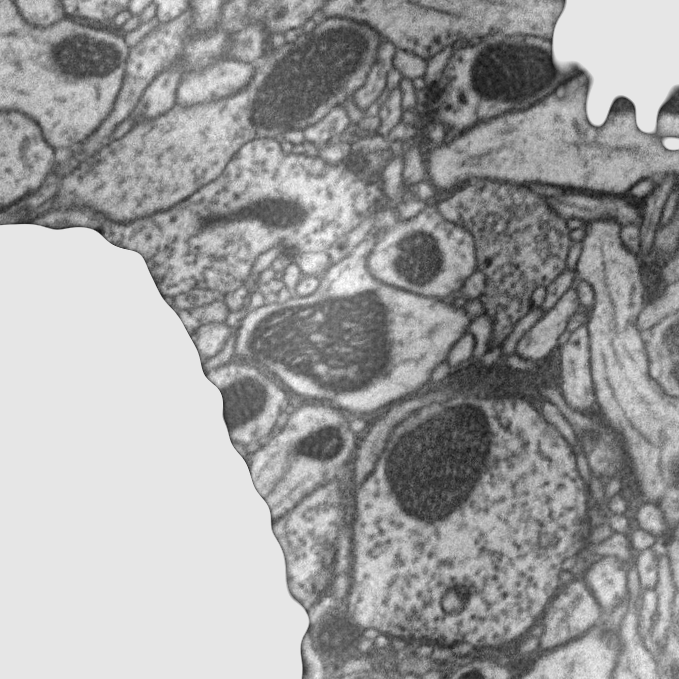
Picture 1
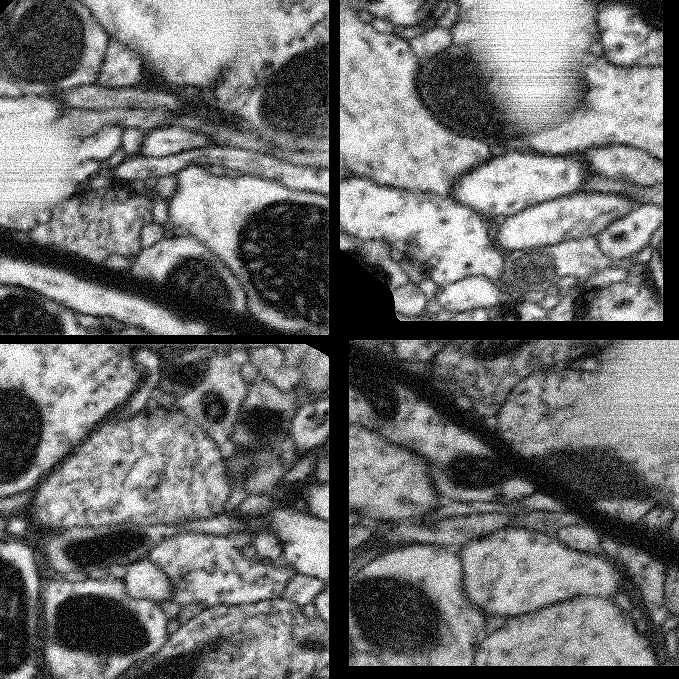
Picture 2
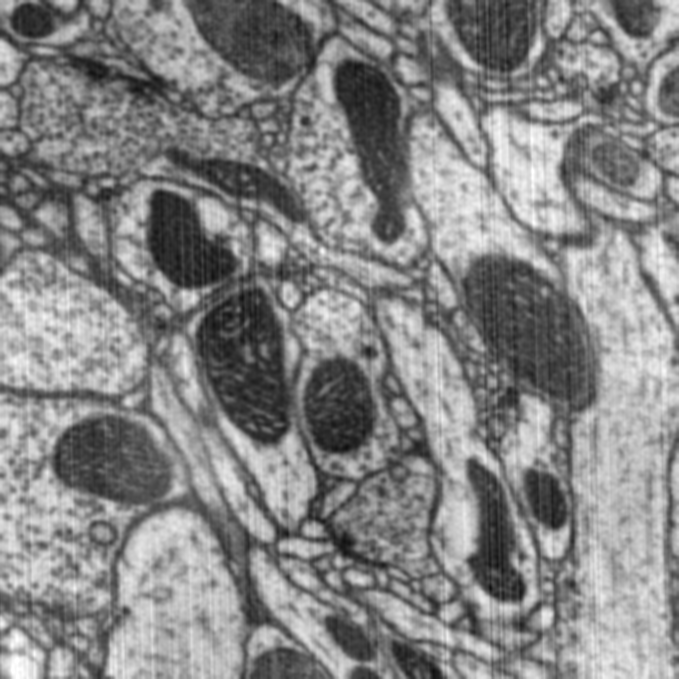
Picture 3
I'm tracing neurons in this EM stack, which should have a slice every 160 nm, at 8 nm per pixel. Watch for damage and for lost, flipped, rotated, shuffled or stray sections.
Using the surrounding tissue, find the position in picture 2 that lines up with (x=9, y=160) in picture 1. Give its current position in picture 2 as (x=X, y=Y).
(x=500, y=565)

